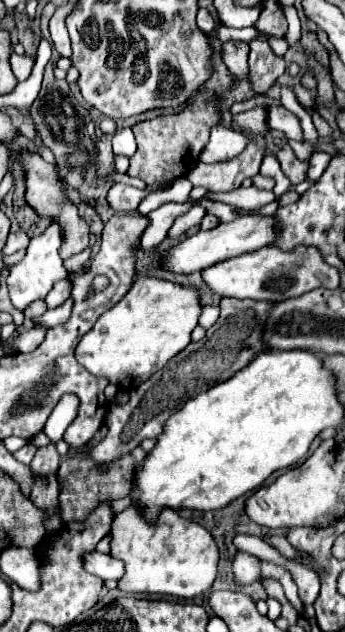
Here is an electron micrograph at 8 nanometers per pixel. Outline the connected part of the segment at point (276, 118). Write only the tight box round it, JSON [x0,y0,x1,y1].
[269,106,303,142]

